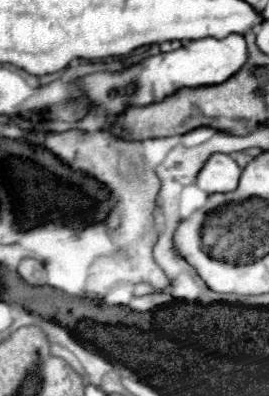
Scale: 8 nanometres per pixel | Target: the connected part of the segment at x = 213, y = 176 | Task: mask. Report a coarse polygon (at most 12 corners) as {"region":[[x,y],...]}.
{"region":[[225,153],[209,157],[195,185],[205,193],[237,189],[241,167]]}

